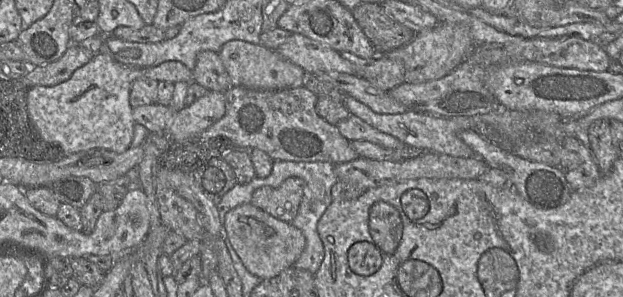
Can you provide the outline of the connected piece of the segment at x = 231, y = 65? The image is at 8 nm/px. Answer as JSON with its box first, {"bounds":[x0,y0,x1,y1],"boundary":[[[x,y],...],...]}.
{"bounds":[218,40,308,90],"boundary":[[[241,40],[226,42],[218,52],[234,87],[254,90],[283,90],[304,85],[308,74],[298,65],[284,58],[275,50],[261,44],[252,44]]]}

